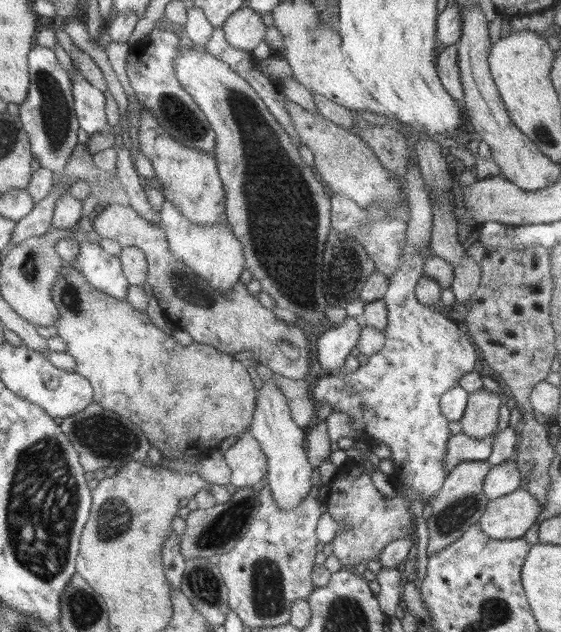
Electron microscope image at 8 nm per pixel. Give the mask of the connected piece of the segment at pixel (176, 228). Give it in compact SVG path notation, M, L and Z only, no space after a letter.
M165 199L159 209L158 225L165 233L174 259L182 261L190 271L194 271L195 275L204 279L204 283L208 283L220 295L232 293L232 287L239 282L241 273L246 268L242 245L232 235L228 223L212 223L212 225L190 223L171 201Z

